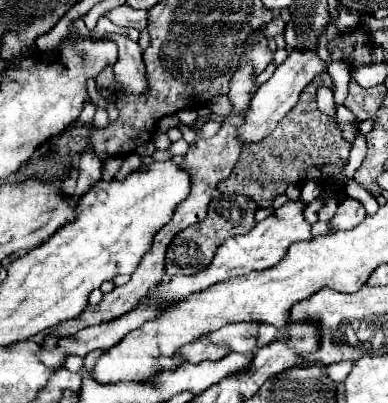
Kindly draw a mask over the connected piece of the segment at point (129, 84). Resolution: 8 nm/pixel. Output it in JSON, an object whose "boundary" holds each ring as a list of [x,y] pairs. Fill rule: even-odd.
{"boundary":[[[108,34],[102,40],[112,40],[118,44],[118,60],[114,64],[116,82],[126,92],[132,92],[132,94],[140,94],[148,90],[148,84],[144,78],[144,62],[142,62],[140,44],[120,34]]]}

